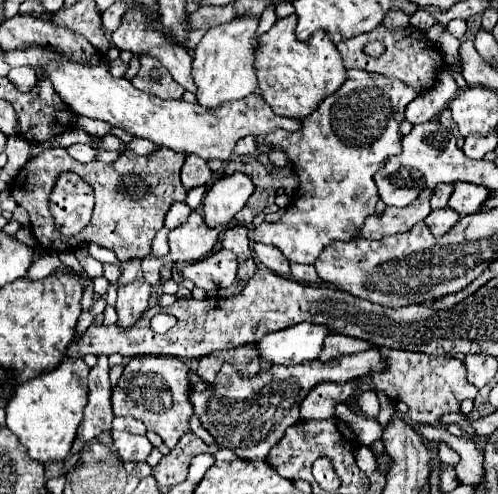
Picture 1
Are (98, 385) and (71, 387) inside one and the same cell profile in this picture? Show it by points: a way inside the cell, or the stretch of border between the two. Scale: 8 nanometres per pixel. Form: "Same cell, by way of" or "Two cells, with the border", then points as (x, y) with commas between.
Two cells, with the border (46, 463), (48, 461), (59, 463), (69, 455), (78, 427), (84, 416), (84, 409), (88, 404), (88, 377), (90, 369)

